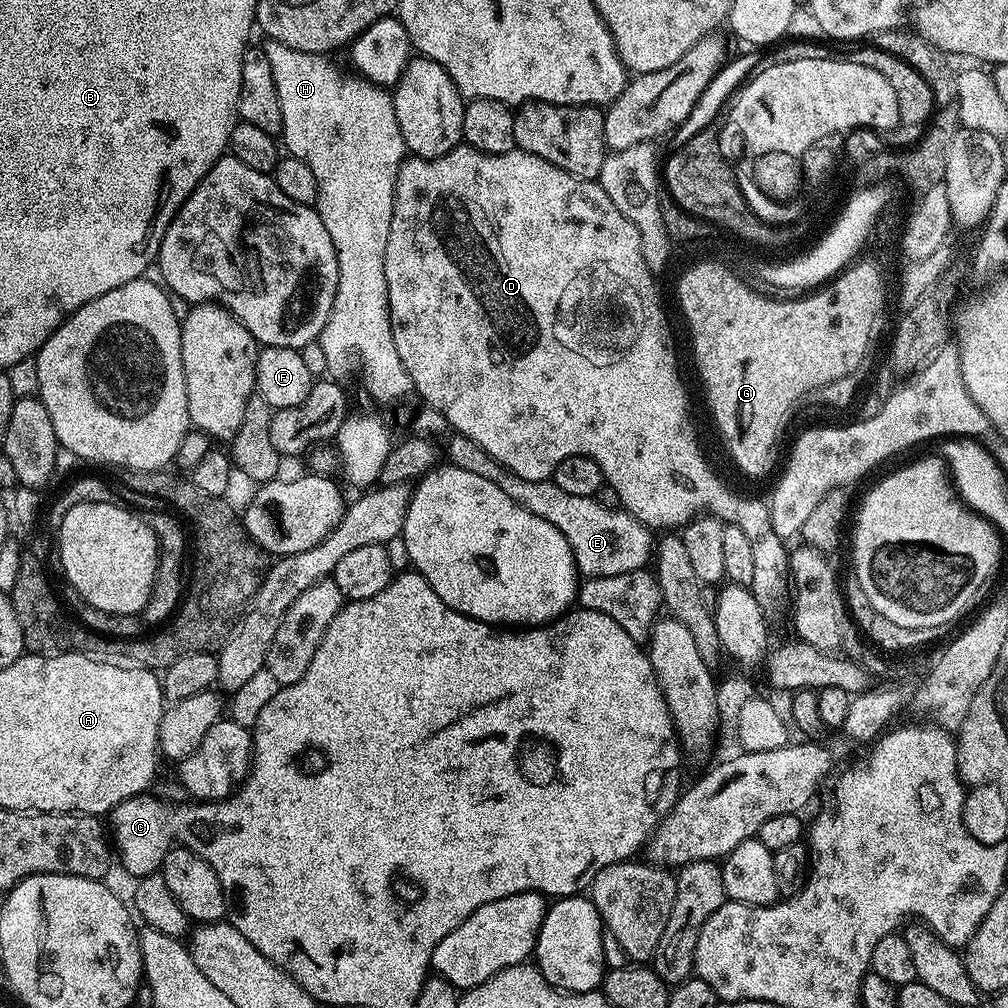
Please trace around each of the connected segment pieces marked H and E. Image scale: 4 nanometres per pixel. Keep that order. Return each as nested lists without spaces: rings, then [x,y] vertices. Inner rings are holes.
[[[268,40],[263,49],[270,58],[270,70],[274,70],[274,86],[278,86],[284,123],[282,141],[291,155],[302,158],[302,162],[314,170],[318,188],[315,207],[338,254],[340,273],[332,315],[318,337],[326,354],[326,366],[331,379],[337,382],[354,379],[358,384],[368,384],[368,388],[372,388],[372,380],[368,380],[368,376],[372,376],[372,368],[376,368],[376,364],[384,364],[384,368],[396,368],[396,363],[400,361],[392,341],[392,317],[388,315],[388,287],[384,269],[396,193],[396,174],[406,154],[392,105],[392,92],[356,74],[343,76],[328,61],[331,59],[319,52],[299,52],[273,40]]]
[[[459,434],[452,435],[448,442],[448,452],[446,448],[446,456],[449,456],[451,463],[457,468],[466,470],[470,474],[478,474],[482,478],[486,478],[490,482],[494,482],[494,486],[498,486],[507,496],[514,502],[518,502],[526,510],[530,510],[534,514],[538,514],[538,518],[542,518],[546,522],[550,522],[550,526],[554,526],[558,530],[562,530],[562,534],[566,538],[566,542],[570,542],[572,553],[576,559],[576,567],[581,577],[589,576],[613,576],[614,574],[630,574],[631,572],[641,571],[645,567],[644,564],[653,559],[654,556],[654,535],[651,527],[645,526],[641,520],[634,518],[625,512],[623,508],[607,508],[602,506],[596,500],[595,496],[579,496],[578,494],[566,494],[566,490],[562,490],[562,486],[553,484],[551,479],[547,480],[527,480],[526,478],[518,478],[518,474],[514,474],[509,468],[503,468],[494,458],[490,458],[490,454],[486,454],[474,441],[468,440]]]

